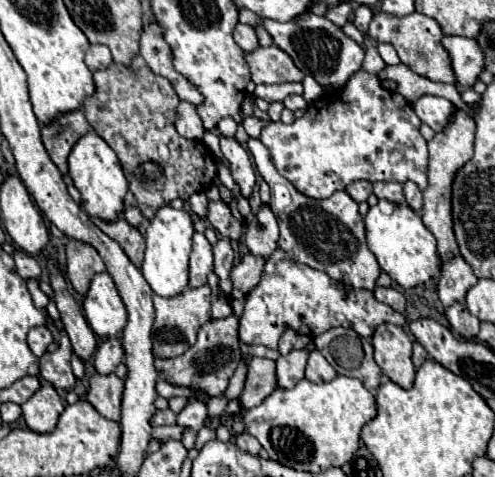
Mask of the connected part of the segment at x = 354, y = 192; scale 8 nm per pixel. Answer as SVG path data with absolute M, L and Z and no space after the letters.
M357 180L347 186L347 192L355 202L365 202L369 198L369 194L373 192L373 184L367 180Z

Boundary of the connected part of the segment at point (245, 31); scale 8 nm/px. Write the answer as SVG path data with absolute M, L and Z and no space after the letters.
M237 24L235 32L233 32L233 38L235 42L243 48L243 52L255 52L259 48L259 42L257 42L257 36L255 36L255 30L251 26L245 26L245 24Z

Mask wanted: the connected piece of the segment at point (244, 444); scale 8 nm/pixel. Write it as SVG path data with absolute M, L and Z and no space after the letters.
M247 432L237 434L237 436L235 436L235 444L237 444L241 450L245 450L245 452L249 452L249 454L255 454L255 456L257 456L257 452L261 450L261 444L257 442L257 438L253 438L253 436L247 434Z

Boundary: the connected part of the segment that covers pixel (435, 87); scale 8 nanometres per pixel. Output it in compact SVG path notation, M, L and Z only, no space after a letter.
M397 64L397 66L385 66L381 72L379 72L379 78L381 80L391 80L397 84L397 92L407 100L407 102L415 102L419 96L425 96L425 94L433 94L433 96L441 96L441 98L447 98L449 102L455 104L455 108L463 108L467 112L475 112L479 108L477 106L469 106L463 102L463 98L459 96L457 88L451 86L451 84L437 84L437 82L431 82L415 72L411 72L405 64Z

